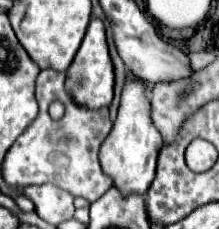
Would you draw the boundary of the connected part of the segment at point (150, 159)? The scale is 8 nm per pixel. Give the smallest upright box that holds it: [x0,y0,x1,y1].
[100,78,162,194]

